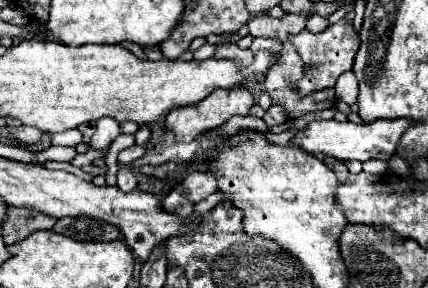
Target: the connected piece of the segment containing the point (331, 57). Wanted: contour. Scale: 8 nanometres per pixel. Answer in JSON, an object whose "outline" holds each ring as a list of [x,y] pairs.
{"outline":[[[337,21],[335,25],[329,25],[325,31],[321,33],[311,33],[311,31],[301,31],[299,35],[293,35],[289,39],[297,53],[301,55],[303,59],[303,71],[305,71],[305,77],[297,83],[297,89],[301,95],[307,95],[307,93],[313,93],[313,91],[319,91],[319,89],[325,89],[325,87],[333,87],[337,77],[345,71],[349,71],[353,67],[353,59],[355,59],[355,53],[359,49],[359,35],[353,31],[353,23],[351,21]]]}

